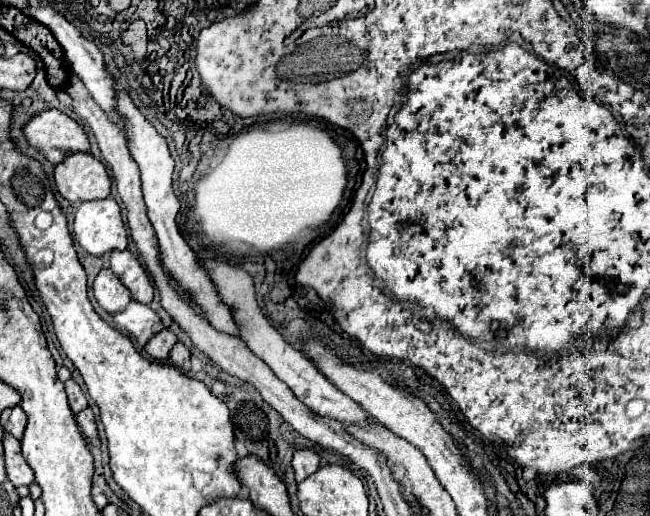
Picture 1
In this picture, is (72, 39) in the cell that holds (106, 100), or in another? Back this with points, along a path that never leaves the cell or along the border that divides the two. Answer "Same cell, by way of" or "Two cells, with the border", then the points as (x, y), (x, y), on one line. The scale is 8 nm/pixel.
Same cell, by way of (99, 90)

